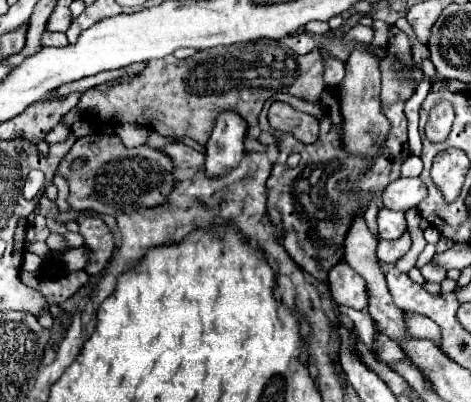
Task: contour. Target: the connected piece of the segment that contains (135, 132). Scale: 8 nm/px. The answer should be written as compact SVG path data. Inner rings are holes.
M117 124L115 132L127 148L135 148L139 144L145 144L145 140L149 136L149 128L133 126L133 124Z

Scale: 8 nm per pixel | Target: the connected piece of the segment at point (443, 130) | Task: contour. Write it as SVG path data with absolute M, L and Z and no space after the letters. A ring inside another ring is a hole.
M437 102L431 112L429 112L429 120L425 126L425 134L431 142L443 142L449 136L451 124L453 124L455 112L453 112L453 104L451 102Z

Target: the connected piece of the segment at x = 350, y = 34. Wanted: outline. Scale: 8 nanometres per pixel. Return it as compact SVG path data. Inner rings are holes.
M353 26L353 28L349 28L347 32L345 32L345 42L367 42L367 44L371 44L371 40L373 40L373 30L371 28L367 28L367 26Z

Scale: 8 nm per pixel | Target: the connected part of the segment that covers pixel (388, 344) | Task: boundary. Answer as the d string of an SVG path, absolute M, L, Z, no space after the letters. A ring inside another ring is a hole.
M377 334L377 338L379 338L379 360L381 362L391 364L391 362L405 360L405 354L401 354L401 348L397 346L397 342L383 338L383 334Z

